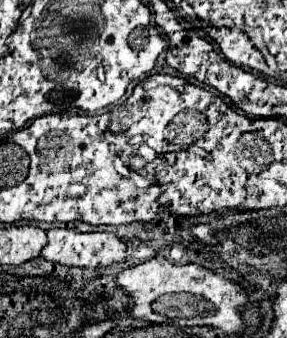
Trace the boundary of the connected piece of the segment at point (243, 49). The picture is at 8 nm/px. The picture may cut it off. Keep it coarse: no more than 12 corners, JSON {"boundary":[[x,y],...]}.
{"boundary":[[238,28],[206,32],[228,62],[270,76],[264,56]]}

